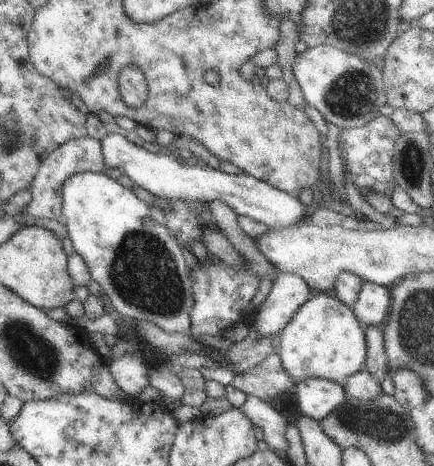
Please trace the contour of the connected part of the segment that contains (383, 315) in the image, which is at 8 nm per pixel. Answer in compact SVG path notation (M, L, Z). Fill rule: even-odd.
M362 281L362 287L352 307L354 315L364 328L381 325L387 319L391 305L390 289L370 281Z

